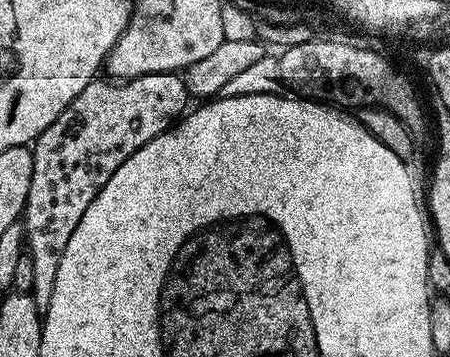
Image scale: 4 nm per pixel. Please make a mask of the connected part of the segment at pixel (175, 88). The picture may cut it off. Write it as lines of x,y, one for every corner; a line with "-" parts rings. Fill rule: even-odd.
179,73
141,75
122,83
102,80
90,81
85,91
81,91
81,95
77,95
77,99
73,99
73,103
69,103
69,107
65,107
65,111
61,111
61,115
57,115
49,127
45,127
45,131
41,131
31,149
33,179
29,182
29,199
23,208
21,224
25,234
25,253
29,261
31,257
29,289
43,311
51,302
53,283
57,283
57,267
61,267
61,255
65,255
69,235
77,231
77,223
81,223
81,215
85,215
89,203
93,203
105,183
109,183
113,171
117,171
117,167
121,167
121,163
125,163
133,151
170,129
176,118
188,108
189,94
184,78

